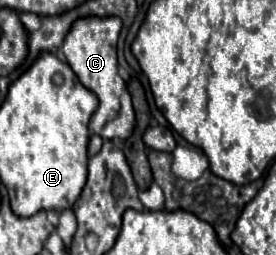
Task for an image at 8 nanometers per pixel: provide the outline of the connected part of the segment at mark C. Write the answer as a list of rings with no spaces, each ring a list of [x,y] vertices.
[[[87,17],[75,21],[65,37],[63,53],[69,67],[75,71],[77,79],[97,95],[99,109],[93,113],[89,129],[103,139],[125,141],[135,129],[135,111],[131,105],[131,95],[125,81],[117,73],[117,37],[121,33],[119,17]]]

